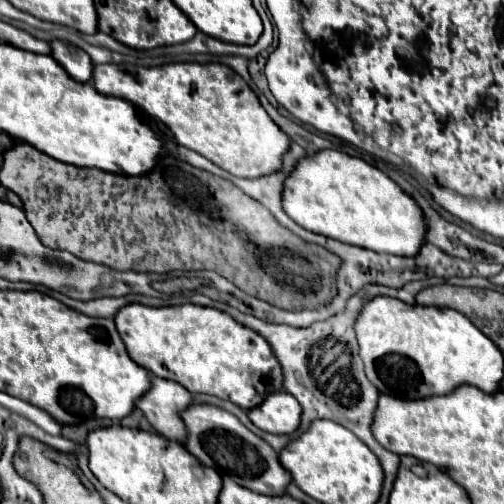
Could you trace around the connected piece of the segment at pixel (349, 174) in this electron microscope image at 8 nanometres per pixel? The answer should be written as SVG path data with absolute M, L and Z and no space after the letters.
M321 150L297 164L293 174L285 180L283 208L305 230L323 234L327 238L337 238L339 242L361 246L373 252L417 256L419 248L427 242L427 220L417 202L379 168L337 150Z

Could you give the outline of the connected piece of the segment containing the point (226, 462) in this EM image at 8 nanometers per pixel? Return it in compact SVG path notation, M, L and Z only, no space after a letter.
M193 404L183 412L183 422L187 426L187 442L185 448L197 456L205 466L215 468L223 476L231 476L239 486L255 490L265 496L285 494L291 484L291 472L285 470L279 462L279 454L259 436L255 436L249 428L245 428L233 414L209 406L209 404Z

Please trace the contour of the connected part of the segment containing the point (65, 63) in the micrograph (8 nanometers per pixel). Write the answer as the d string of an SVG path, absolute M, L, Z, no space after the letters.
M53 40L51 50L53 50L51 56L69 72L71 78L79 82L89 82L93 78L95 62L91 60L91 56L85 50L69 42L63 42L63 40Z

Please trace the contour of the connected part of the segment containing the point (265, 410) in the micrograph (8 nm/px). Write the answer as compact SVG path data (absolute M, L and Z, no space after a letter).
M275 392L265 398L265 402L249 410L251 422L271 434L291 434L299 428L301 406L287 392Z

